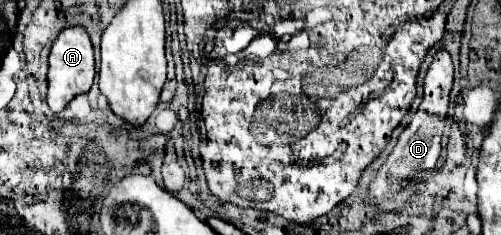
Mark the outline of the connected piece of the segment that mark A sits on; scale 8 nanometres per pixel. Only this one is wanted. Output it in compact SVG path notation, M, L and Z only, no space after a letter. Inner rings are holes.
M81 25L65 27L57 35L57 39L51 47L51 55L49 55L47 103L49 103L51 111L59 113L75 95L87 93L93 85L93 77L95 77L95 59L93 59L93 43L91 43L87 29Z

